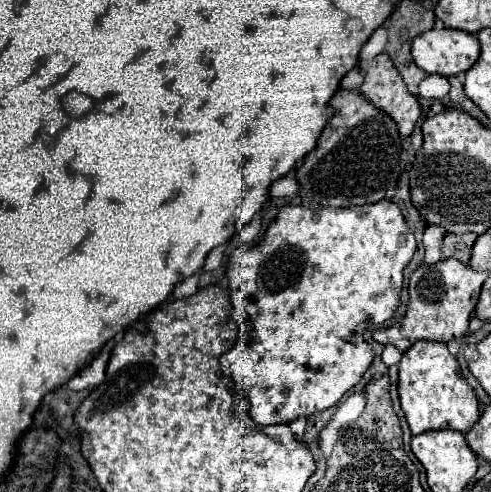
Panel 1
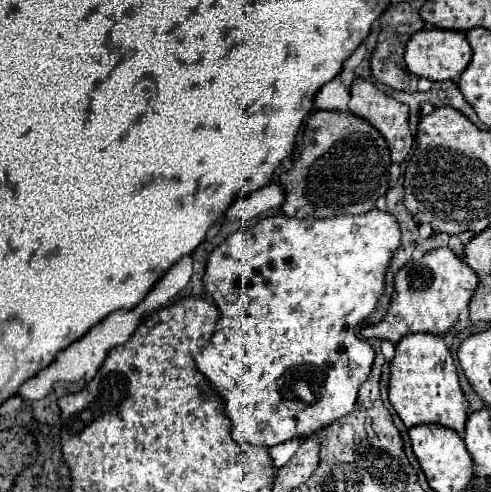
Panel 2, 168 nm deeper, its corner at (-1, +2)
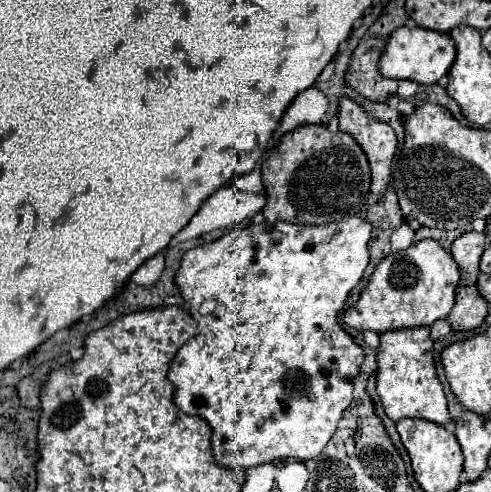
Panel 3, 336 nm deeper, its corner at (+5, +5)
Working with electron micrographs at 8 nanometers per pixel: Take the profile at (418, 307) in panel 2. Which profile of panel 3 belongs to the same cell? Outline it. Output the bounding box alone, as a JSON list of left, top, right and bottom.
[344,239,460,331]

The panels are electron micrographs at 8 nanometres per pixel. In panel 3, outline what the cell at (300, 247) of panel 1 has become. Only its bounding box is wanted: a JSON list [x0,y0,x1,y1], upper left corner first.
[168,215,372,469]

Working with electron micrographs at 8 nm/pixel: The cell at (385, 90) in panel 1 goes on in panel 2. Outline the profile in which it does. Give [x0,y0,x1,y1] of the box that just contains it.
[348,80,412,164]

